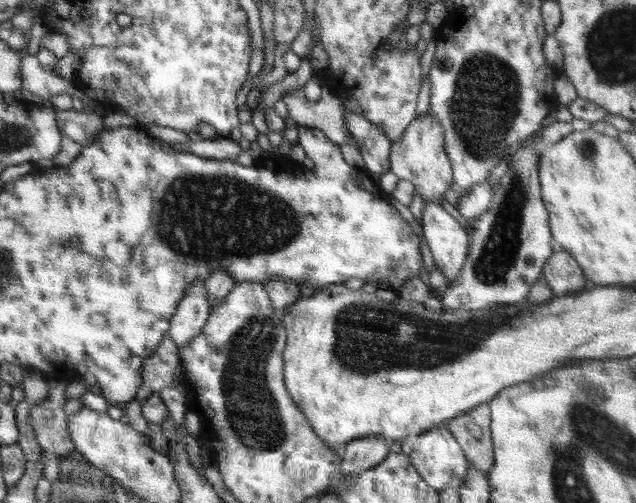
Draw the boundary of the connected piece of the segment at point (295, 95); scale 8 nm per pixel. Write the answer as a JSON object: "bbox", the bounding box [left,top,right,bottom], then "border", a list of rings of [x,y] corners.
{"bbox":[281,85,356,144],"border":[[[324,85],[321,98],[316,101],[306,99],[302,87],[289,88],[281,97],[286,104],[289,117],[298,126],[308,126],[322,131],[332,142],[354,144],[356,139],[347,126],[342,96]]]}

